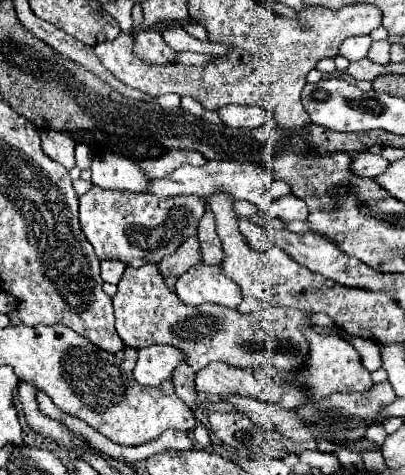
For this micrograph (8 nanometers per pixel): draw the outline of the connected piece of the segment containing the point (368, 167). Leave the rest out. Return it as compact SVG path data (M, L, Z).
M359 152L351 160L351 172L357 176L365 178L375 178L387 170L389 162L381 154L371 154L371 152Z

